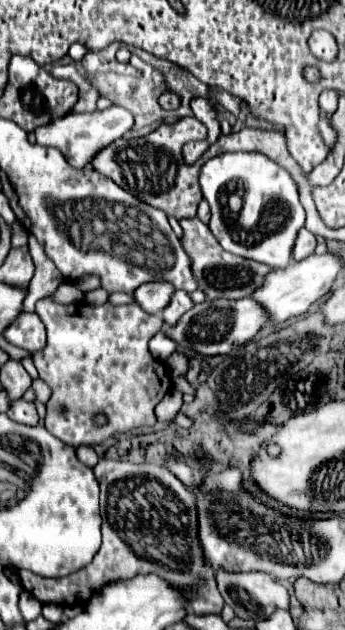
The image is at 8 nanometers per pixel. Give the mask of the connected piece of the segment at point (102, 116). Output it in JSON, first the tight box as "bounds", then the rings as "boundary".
{"bounds":[36,106,134,168],"boundary":[[[110,106],[106,110],[96,110],[92,114],[68,114],[60,120],[36,128],[36,144],[58,148],[70,166],[84,168],[86,164],[90,164],[96,152],[100,152],[110,142],[122,138],[132,126],[134,126],[134,116],[130,110],[122,106]]]}

